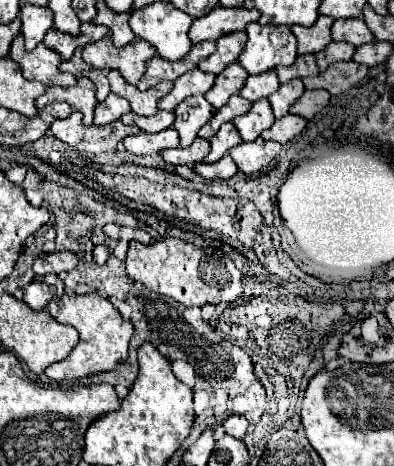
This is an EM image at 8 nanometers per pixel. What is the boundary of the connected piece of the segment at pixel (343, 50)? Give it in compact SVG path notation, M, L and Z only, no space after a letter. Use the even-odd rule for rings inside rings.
M332 41L324 51L318 51L314 53L316 61L318 61L318 67L320 71L326 71L326 67L334 61L350 61L352 55L354 55L354 45L348 45L348 43L336 43Z

